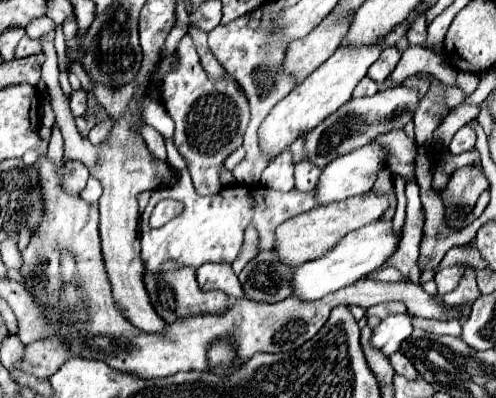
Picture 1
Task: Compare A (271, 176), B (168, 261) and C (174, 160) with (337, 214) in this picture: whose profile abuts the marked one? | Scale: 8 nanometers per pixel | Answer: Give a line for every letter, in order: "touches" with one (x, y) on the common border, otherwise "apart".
A: apart
B: touches (287, 219)
C: apart

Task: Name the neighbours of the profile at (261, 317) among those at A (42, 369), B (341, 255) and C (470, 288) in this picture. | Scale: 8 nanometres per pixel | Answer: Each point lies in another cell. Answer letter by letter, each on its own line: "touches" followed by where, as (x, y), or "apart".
A: touches (66, 343)
B: touches (329, 293)
C: touches (447, 305)

